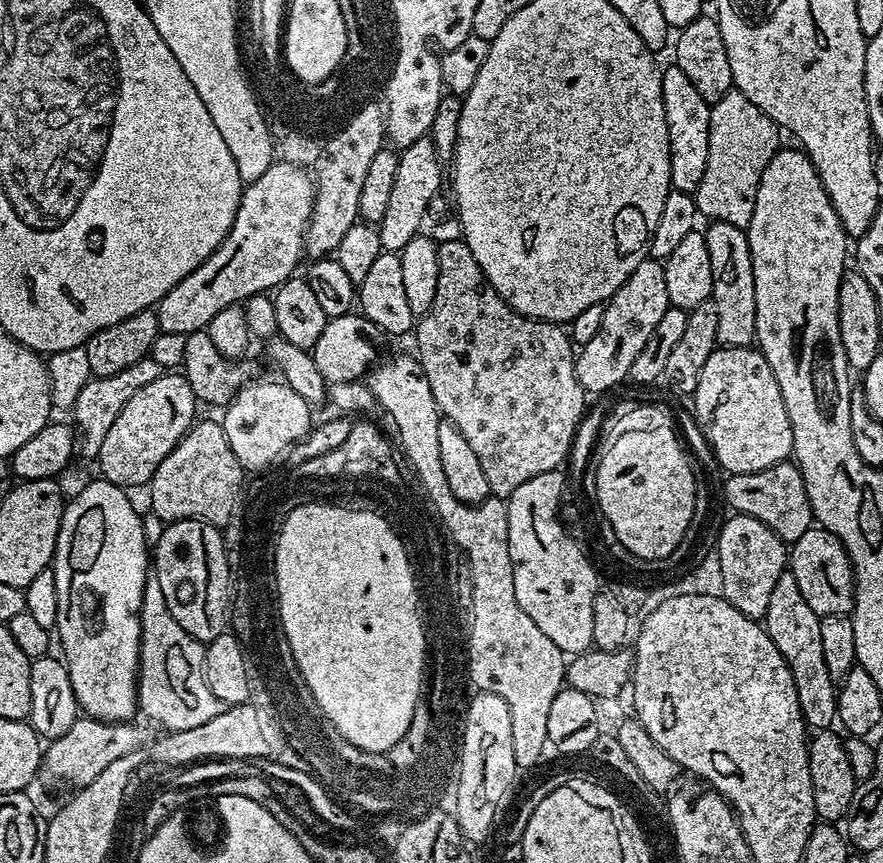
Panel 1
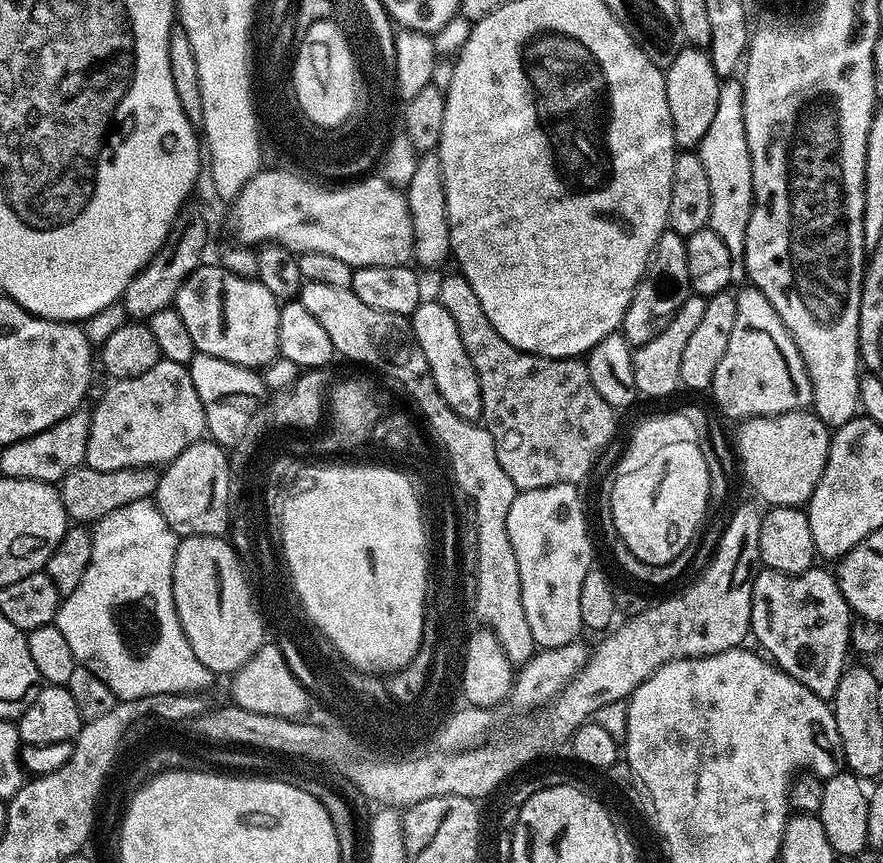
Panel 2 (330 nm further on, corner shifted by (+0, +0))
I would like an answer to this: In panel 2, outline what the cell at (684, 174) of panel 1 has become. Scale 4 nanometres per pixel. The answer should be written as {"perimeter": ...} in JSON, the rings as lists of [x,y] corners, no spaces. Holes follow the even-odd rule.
{"perimeter":[[[685,46],[664,72],[664,81],[677,149],[695,149],[706,130],[710,130],[710,122],[714,122],[714,114],[718,110],[718,94],[722,80],[716,75],[712,57],[703,48]]]}

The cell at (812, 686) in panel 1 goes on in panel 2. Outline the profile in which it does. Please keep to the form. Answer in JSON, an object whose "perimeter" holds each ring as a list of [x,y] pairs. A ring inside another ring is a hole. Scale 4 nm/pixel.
{"perimeter":[[[819,566],[807,568],[802,574],[791,576],[776,572],[773,568],[761,567],[752,583],[752,627],[751,635],[765,648],[771,663],[781,668],[788,676],[793,676],[806,690],[813,692],[818,699],[831,701],[838,690],[838,682],[844,677],[844,659],[850,653],[850,637],[854,631],[853,613],[838,586],[835,575]]]}

